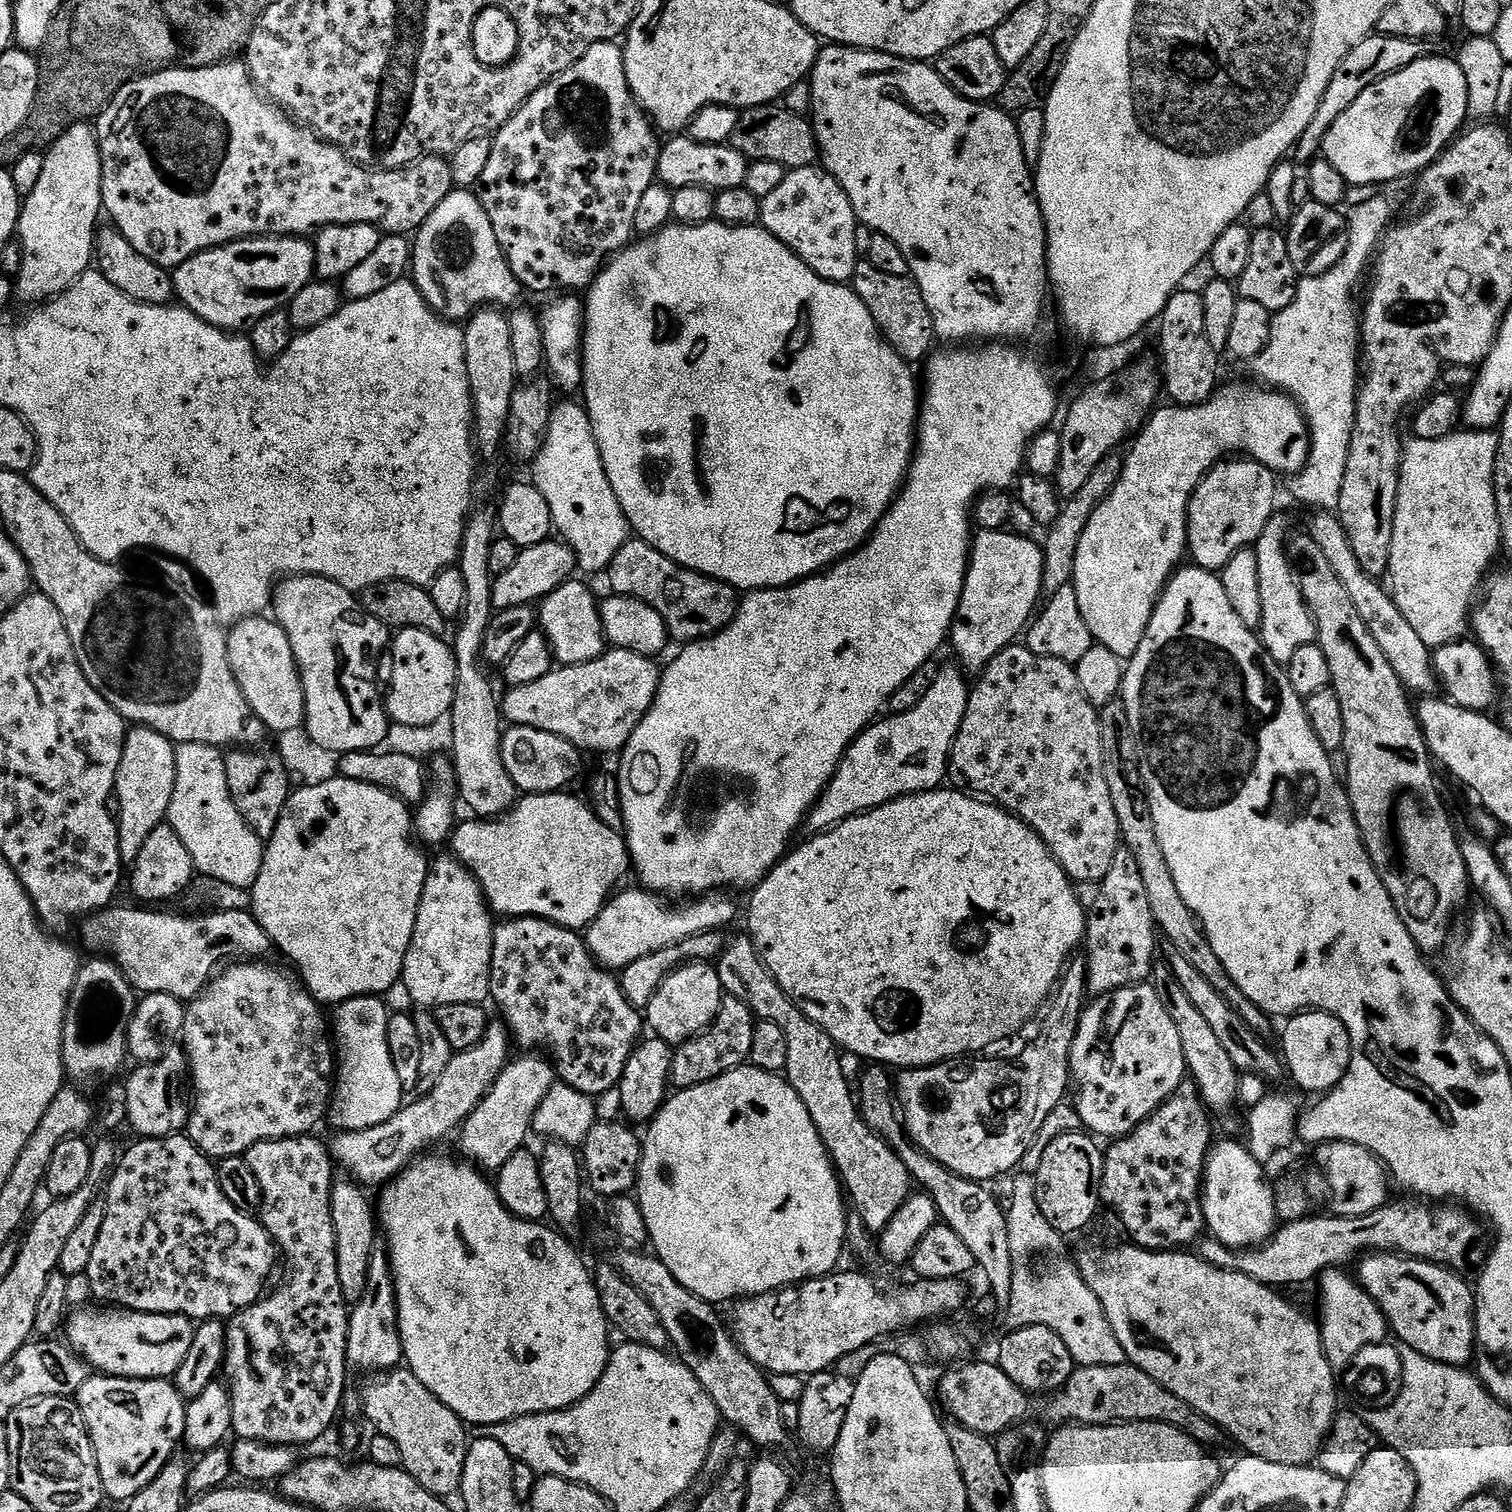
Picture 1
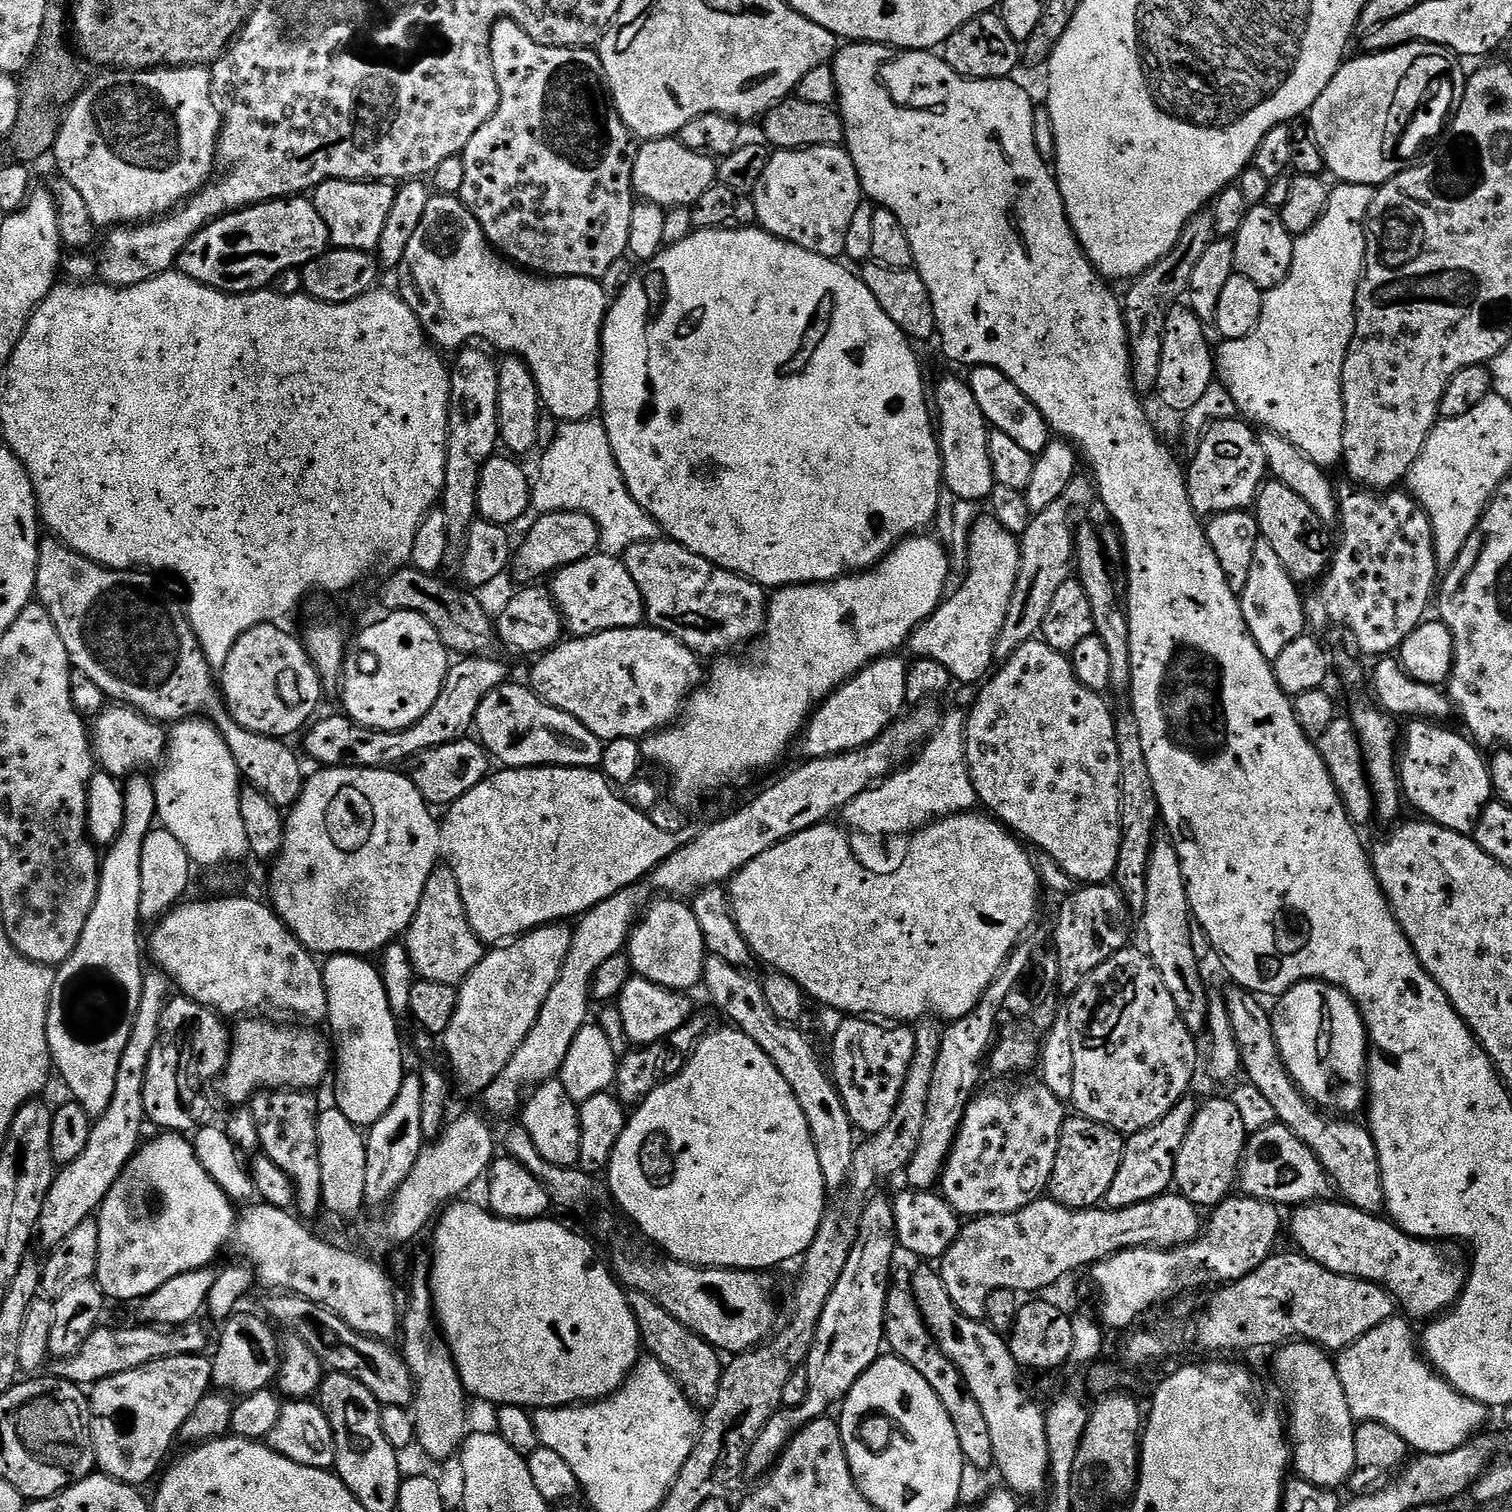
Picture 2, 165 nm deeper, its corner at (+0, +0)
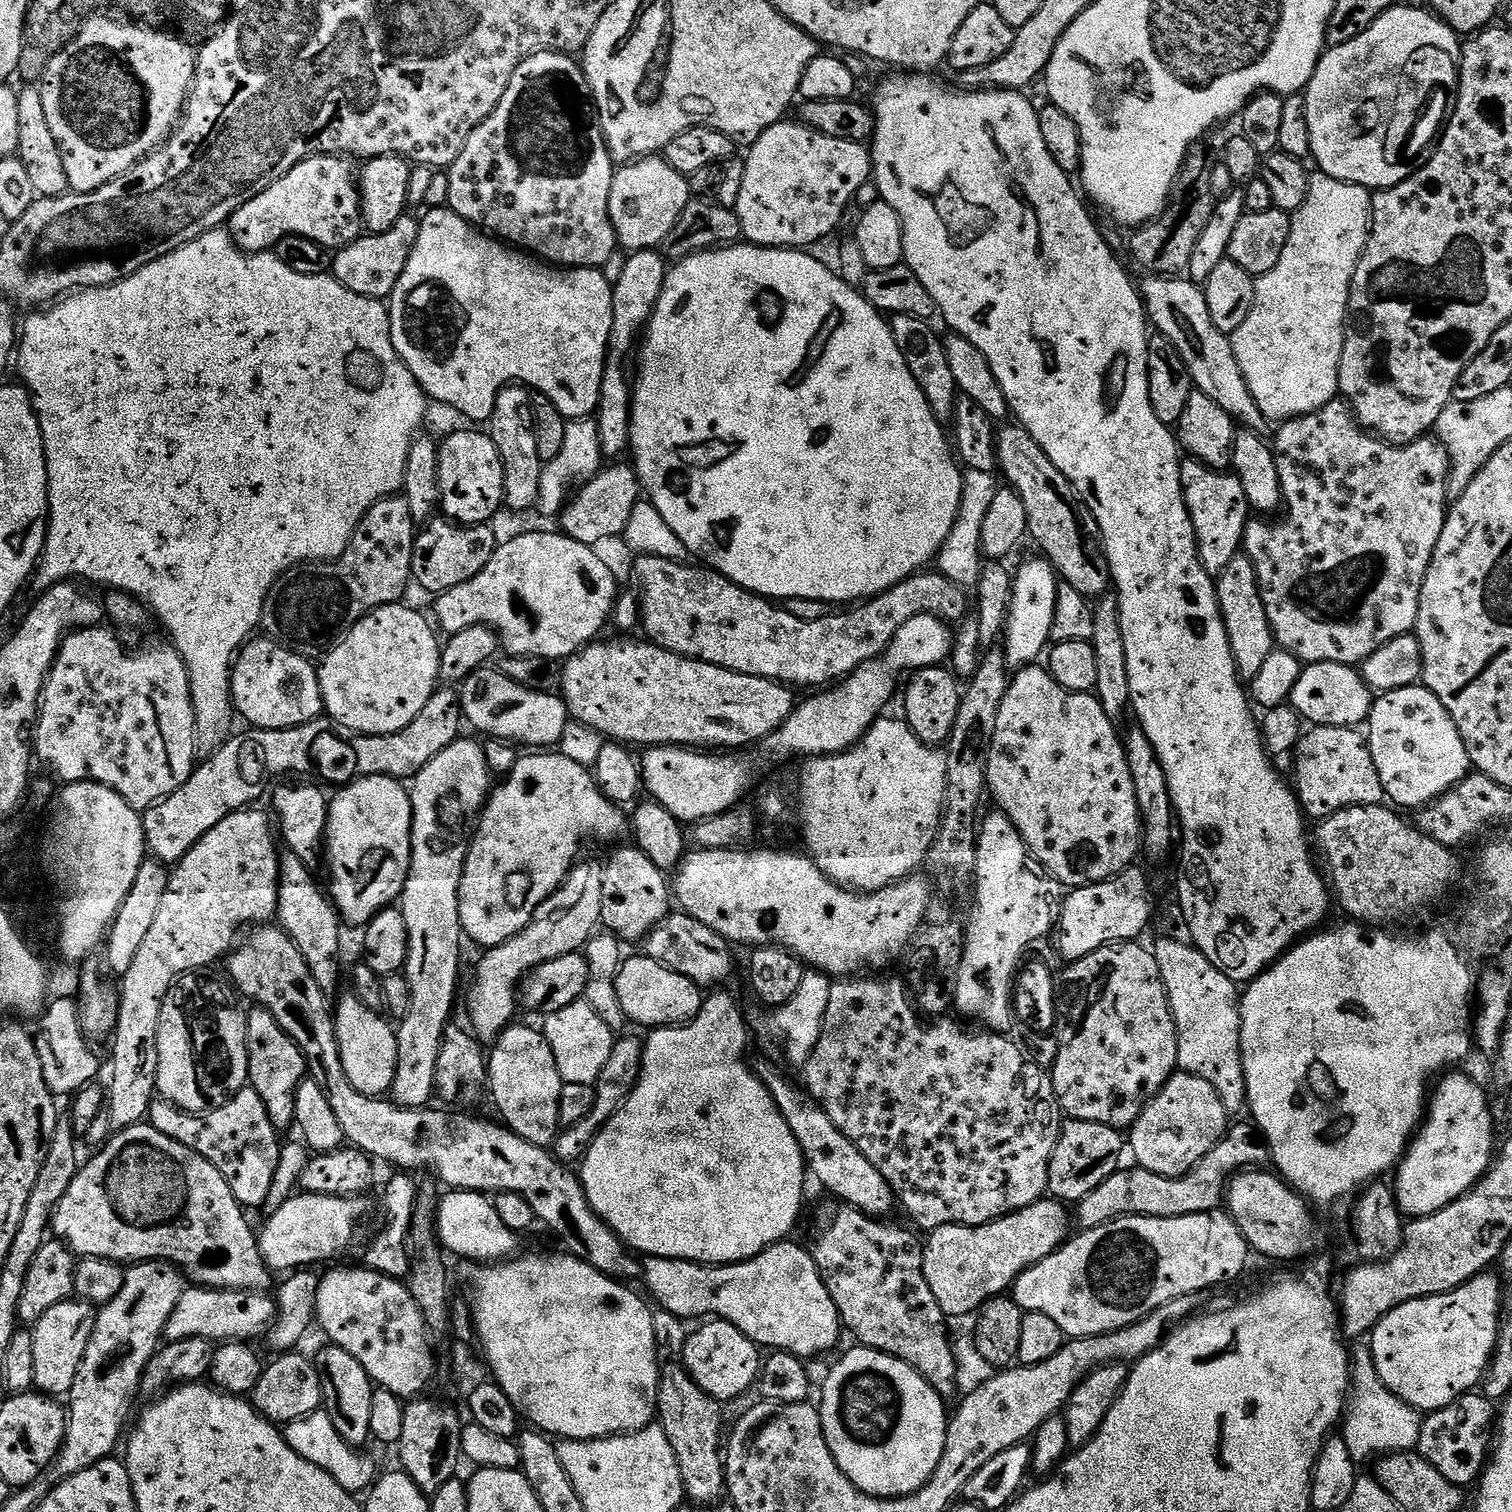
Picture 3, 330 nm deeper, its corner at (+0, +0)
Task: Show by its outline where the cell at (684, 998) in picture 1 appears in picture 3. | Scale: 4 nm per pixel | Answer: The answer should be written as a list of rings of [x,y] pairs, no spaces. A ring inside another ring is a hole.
[[[635,846],[618,849],[609,858],[608,864],[603,865],[603,869],[600,915],[603,927],[621,942],[643,941],[668,917],[670,911],[670,884],[664,881],[665,869],[654,866],[654,862]]]

